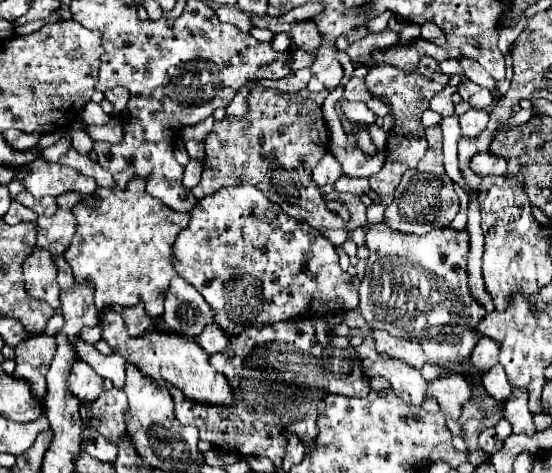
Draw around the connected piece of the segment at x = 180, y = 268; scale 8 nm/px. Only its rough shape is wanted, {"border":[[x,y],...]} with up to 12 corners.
{"border":[[257,187],[197,203],[173,267],[227,337],[359,305]]}

